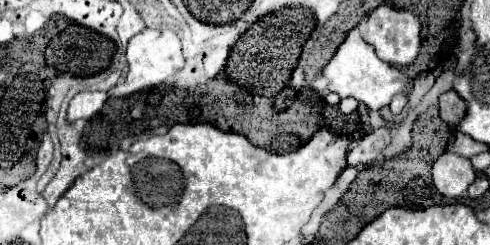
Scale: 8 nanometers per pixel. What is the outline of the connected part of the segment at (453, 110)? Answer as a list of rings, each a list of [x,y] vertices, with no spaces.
[[[454,90],[446,92],[440,96],[440,118],[452,126],[458,128],[460,120],[466,116],[466,102],[460,94],[456,94]]]

